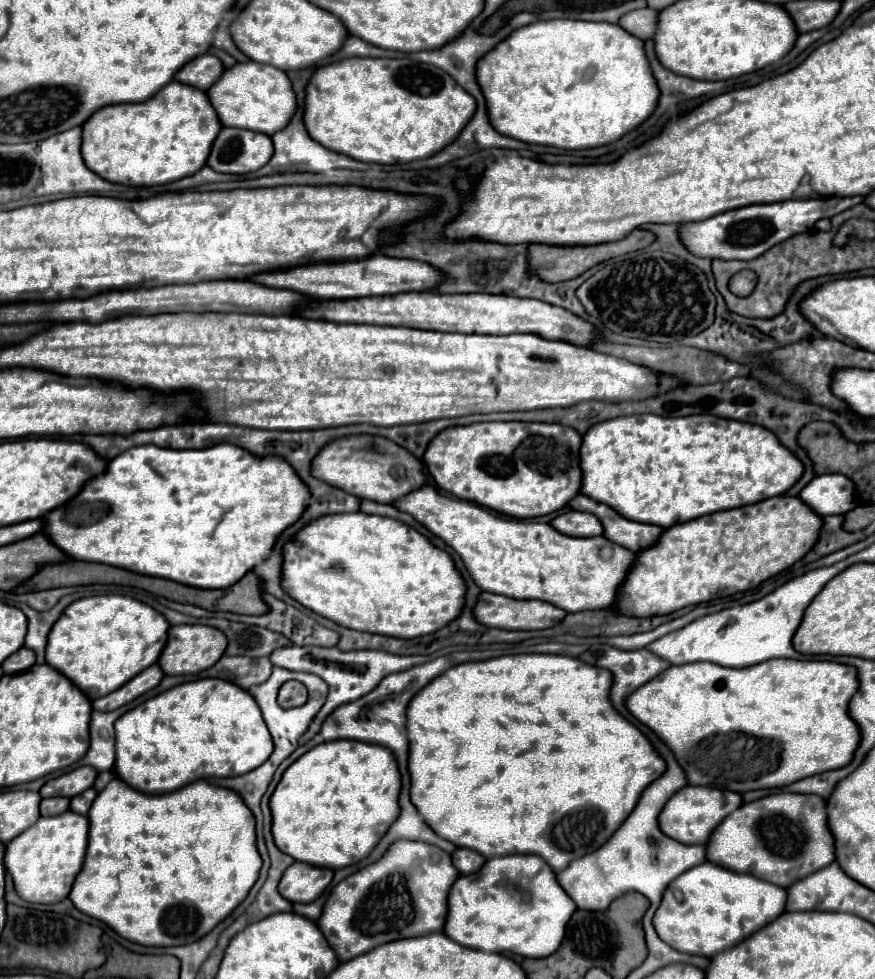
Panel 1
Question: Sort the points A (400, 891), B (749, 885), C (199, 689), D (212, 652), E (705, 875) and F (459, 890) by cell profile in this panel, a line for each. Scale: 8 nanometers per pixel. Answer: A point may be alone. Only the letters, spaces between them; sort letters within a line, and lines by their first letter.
A
B E
C
D
F

